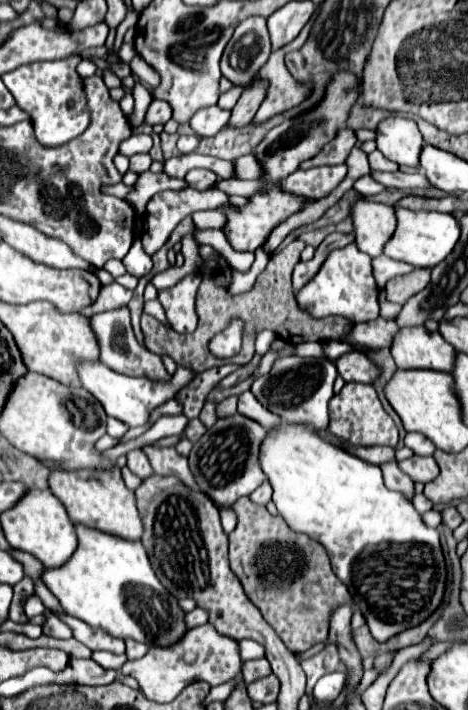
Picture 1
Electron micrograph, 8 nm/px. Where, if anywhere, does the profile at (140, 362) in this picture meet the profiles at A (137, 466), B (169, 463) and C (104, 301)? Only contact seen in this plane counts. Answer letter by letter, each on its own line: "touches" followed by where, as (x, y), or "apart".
A: apart
B: apart
C: touches (108, 309)

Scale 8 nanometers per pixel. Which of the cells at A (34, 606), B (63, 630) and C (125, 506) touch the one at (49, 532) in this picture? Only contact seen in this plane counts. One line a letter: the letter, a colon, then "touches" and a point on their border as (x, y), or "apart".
A: apart
B: apart
C: touches (62, 504)

